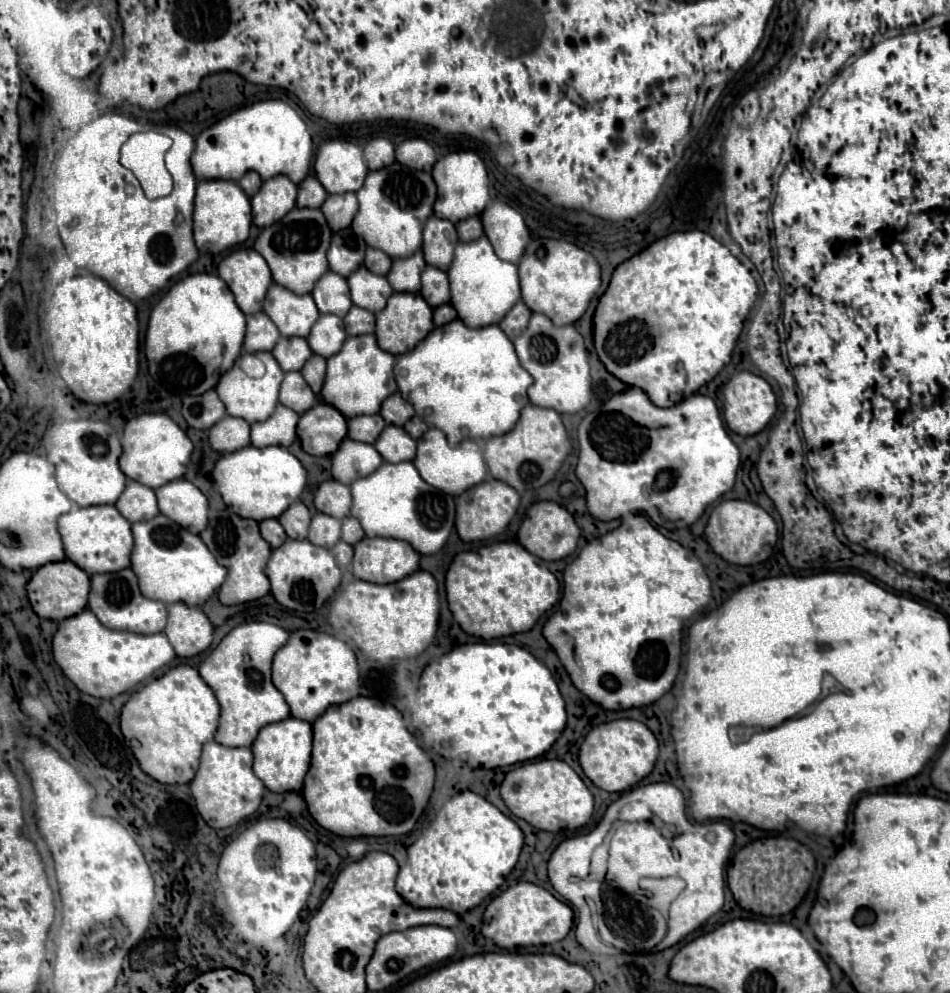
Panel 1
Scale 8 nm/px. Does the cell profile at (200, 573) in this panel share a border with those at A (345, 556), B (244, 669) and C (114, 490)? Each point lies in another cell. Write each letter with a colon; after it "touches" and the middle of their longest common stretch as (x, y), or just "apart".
A: apart
B: apart
C: apart

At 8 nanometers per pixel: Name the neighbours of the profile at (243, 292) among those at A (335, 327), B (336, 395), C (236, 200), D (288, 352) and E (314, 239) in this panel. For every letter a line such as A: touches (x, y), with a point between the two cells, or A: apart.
A: apart
B: apart
C: touches (231, 249)
D: apart
E: touches (262, 256)

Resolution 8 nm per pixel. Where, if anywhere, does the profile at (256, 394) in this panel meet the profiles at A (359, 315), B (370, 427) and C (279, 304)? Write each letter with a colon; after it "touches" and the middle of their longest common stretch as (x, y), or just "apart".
A: apart
B: apart
C: apart

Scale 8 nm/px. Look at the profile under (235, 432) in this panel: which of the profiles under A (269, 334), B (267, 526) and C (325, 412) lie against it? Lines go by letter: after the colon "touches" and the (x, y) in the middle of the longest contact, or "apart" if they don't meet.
A: apart
B: apart
C: apart

